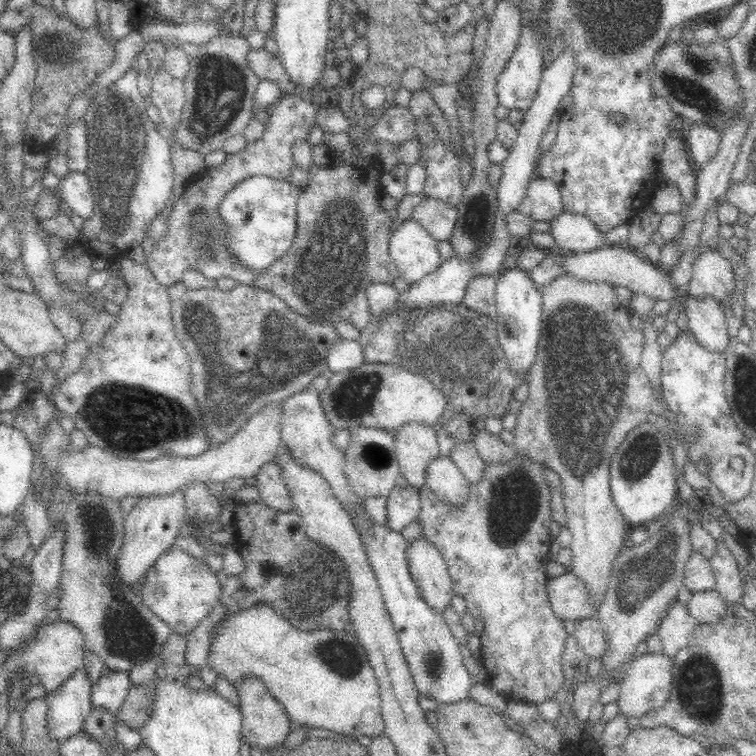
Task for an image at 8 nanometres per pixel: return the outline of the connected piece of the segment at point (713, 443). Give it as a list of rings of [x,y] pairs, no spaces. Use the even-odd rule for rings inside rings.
[[[689,331],[682,332],[680,338],[664,348],[661,359],[662,392],[666,406],[674,413],[676,424],[686,437],[687,458],[691,458],[690,462],[694,466],[700,466],[704,456],[711,458],[707,470],[710,482],[718,488],[722,500],[737,503],[750,490],[755,458],[753,451],[748,447],[749,440],[731,416],[724,386],[726,371],[725,354],[706,350]],[[734,456],[740,456],[745,462],[743,471],[739,473],[730,467],[730,458]]]

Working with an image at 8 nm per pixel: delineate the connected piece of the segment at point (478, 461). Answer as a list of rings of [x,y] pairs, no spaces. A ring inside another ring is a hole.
[[[456,441],[449,457],[455,462],[470,485],[480,480],[485,462],[477,451],[475,441]]]

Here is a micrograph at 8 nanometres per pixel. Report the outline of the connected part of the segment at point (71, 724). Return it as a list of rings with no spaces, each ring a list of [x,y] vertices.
[[[86,667],[79,668],[58,690],[49,693],[46,725],[50,738],[62,743],[83,731],[92,708],[92,682]]]

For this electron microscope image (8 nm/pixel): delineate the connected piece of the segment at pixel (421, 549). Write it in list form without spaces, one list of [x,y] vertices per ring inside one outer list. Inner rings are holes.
[[[422,535],[406,543],[406,560],[412,580],[426,603],[442,613],[454,596],[443,557],[436,545]]]

